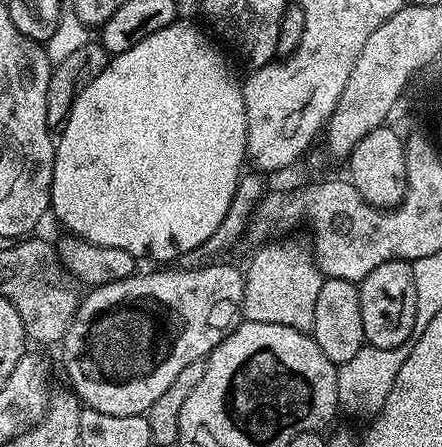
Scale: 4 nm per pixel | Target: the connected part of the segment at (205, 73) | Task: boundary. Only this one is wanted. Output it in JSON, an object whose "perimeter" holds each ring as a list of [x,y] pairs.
{"perimeter":[[[178,21],[176,23],[172,23],[171,25],[167,25],[167,29],[159,29],[159,33],[151,33],[151,37],[147,37],[143,41],[139,41],[139,45],[135,45],[131,49],[127,49],[127,53],[119,53],[118,55],[112,56],[109,60],[109,64],[103,69],[103,73],[99,73],[99,77],[95,77],[95,81],[88,83],[88,85],[77,94],[77,98],[73,101],[73,107],[69,111],[67,121],[65,122],[64,127],[60,128],[59,138],[55,143],[53,184],[51,185],[51,193],[49,194],[51,215],[54,215],[54,217],[66,227],[64,230],[68,232],[68,234],[75,235],[79,239],[86,239],[89,243],[94,243],[95,245],[123,249],[127,253],[136,255],[138,260],[145,261],[145,259],[177,259],[180,255],[185,255],[188,251],[193,251],[196,247],[203,246],[204,243],[216,233],[216,231],[218,234],[218,232],[222,230],[223,217],[227,217],[227,209],[235,197],[237,180],[240,179],[243,174],[243,168],[241,168],[241,166],[246,166],[247,163],[247,156],[245,154],[245,150],[247,149],[247,121],[245,120],[245,102],[241,96],[242,84],[240,82],[236,83],[236,81],[233,80],[233,75],[229,72],[229,67],[225,64],[224,57],[217,52],[218,44],[214,42],[208,34],[206,35],[207,36],[205,36],[199,28],[192,27],[191,24],[184,23],[184,21]]]}

